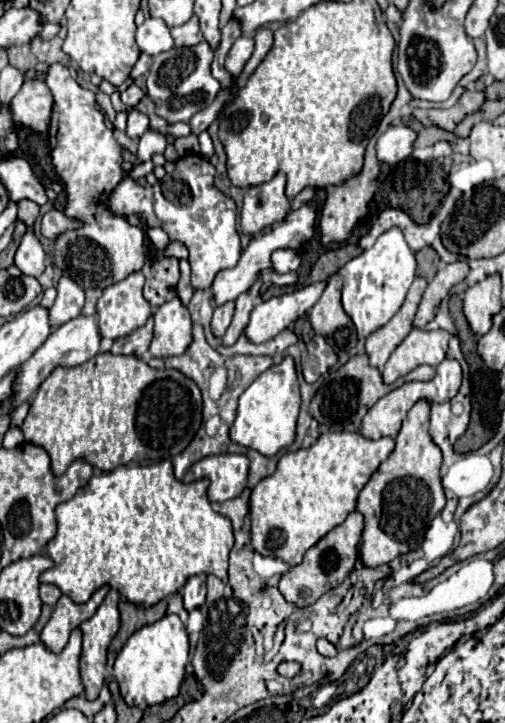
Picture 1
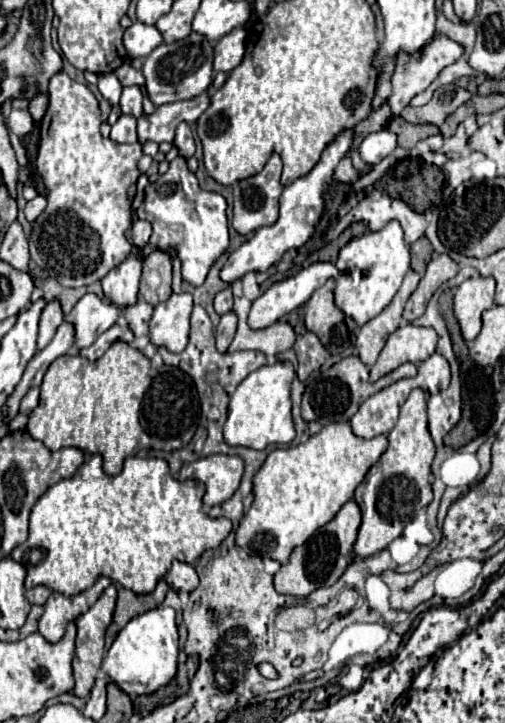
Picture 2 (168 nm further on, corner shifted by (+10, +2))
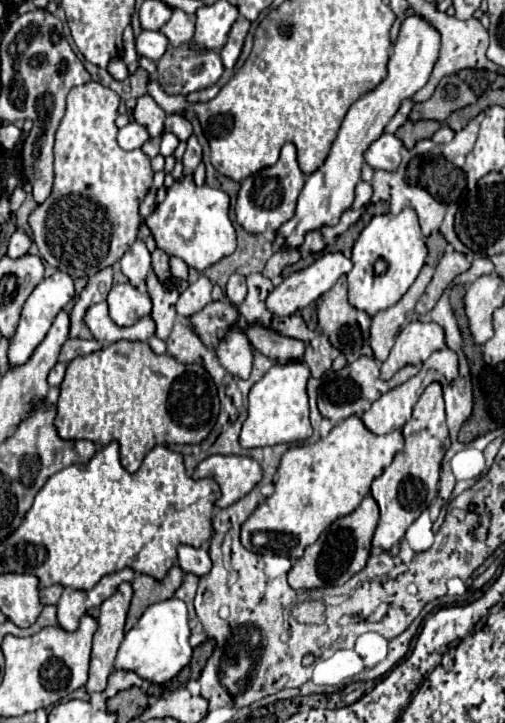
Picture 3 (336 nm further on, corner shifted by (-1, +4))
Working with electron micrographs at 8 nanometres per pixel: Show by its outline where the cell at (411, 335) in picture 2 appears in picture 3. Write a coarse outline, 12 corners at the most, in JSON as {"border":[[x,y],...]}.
{"border":[[435,322],[403,328],[381,364],[389,380],[407,364],[421,366],[445,348],[443,328]]}

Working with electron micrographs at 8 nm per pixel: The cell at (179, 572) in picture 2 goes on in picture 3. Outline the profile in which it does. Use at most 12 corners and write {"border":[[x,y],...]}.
{"border":[[181,546],[185,574],[207,576],[211,558],[205,548]]}

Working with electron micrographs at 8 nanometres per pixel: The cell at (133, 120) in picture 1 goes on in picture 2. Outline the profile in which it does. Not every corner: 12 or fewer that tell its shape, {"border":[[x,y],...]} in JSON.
{"border":[[120,116],[110,140],[136,142],[136,118]]}

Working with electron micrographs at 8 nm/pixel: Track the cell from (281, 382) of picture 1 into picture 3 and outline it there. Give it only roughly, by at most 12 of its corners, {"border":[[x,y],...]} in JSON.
{"border":[[305,362],[275,364],[249,392],[243,448],[311,436]]}

